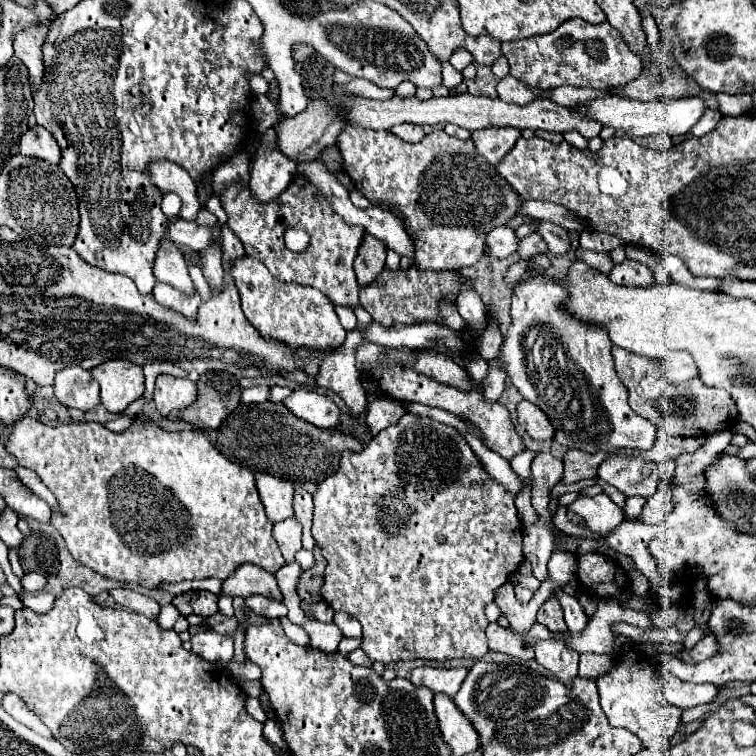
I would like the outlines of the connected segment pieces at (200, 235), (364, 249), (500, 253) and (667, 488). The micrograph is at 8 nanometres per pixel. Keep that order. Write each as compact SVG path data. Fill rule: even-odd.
M177 219L169 225L169 237L175 245L185 245L193 251L201 251L211 241L211 227L201 227L197 223L189 223L183 219Z
M365 233L363 241L359 245L353 267L355 267L355 273L357 273L359 285L373 283L373 279L385 267L385 243L381 243L377 237Z
M497 227L489 233L489 255L505 259L519 249L519 237L511 227Z
M667 481L661 483L657 487L657 493L647 499L645 513L641 513L641 521L649 525L661 523L661 519L665 519L665 515L669 515L671 509L673 509L673 481Z

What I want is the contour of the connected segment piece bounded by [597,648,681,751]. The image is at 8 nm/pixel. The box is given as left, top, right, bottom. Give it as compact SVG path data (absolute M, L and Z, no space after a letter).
M627 649L623 655L617 657L617 667L597 679L599 687L599 701L601 709L605 711L609 723L613 727L623 727L635 733L647 749L667 749L669 739L677 731L681 709L673 707L665 701L661 687L655 679L655 667L645 661L643 653L636 649Z

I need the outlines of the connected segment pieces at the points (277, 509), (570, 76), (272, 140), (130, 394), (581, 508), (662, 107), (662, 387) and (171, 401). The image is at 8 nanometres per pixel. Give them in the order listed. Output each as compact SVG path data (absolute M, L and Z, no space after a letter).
M257 473L255 483L259 489L259 497L265 505L265 513L273 523L283 521L293 515L293 507L291 507L293 485L289 481L277 479L273 475Z
M569 19L553 33L501 43L501 53L507 57L515 79L541 91L553 91L561 85L615 91L643 73L639 57L629 51L619 31L607 21L601 25L589 25L583 19Z
M269 127L263 133L261 145L251 163L251 197L259 203L269 203L279 197L293 181L295 165L293 159L281 153L275 127Z
M111 359L91 369L93 379L101 385L101 403L111 413L123 413L145 391L143 369L127 359Z
M605 493L597 497L579 497L567 505L567 509L573 511L595 535L609 535L625 519L625 513Z
M607 97L597 99L585 107L577 107L583 115L591 115L603 125L611 125L635 137L649 137L667 133L669 137L683 137L691 131L691 127L705 115L707 105L701 97L685 97L685 99L667 99L667 101L633 101L623 97Z
M613 347L611 355L615 359L617 377L629 389L629 407L657 427L659 439L707 437L717 431L725 431L727 425L733 429L733 425L739 421L737 407L725 389L705 387L701 379L691 379L675 385L663 377L655 377L651 359L629 353L621 347Z
M157 375L153 401L157 411L167 417L171 411L183 411L189 403L193 403L197 395L197 387L189 379L173 377L173 375Z

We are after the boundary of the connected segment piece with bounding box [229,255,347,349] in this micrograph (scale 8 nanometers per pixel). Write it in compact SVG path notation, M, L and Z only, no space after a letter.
M239 257L231 263L229 275L235 281L235 287L241 297L241 309L245 317L265 335L273 339L281 339L289 345L305 345L305 347L339 347L345 341L347 331L341 327L335 305L317 289L305 285L283 283L269 275L265 263L257 257Z

